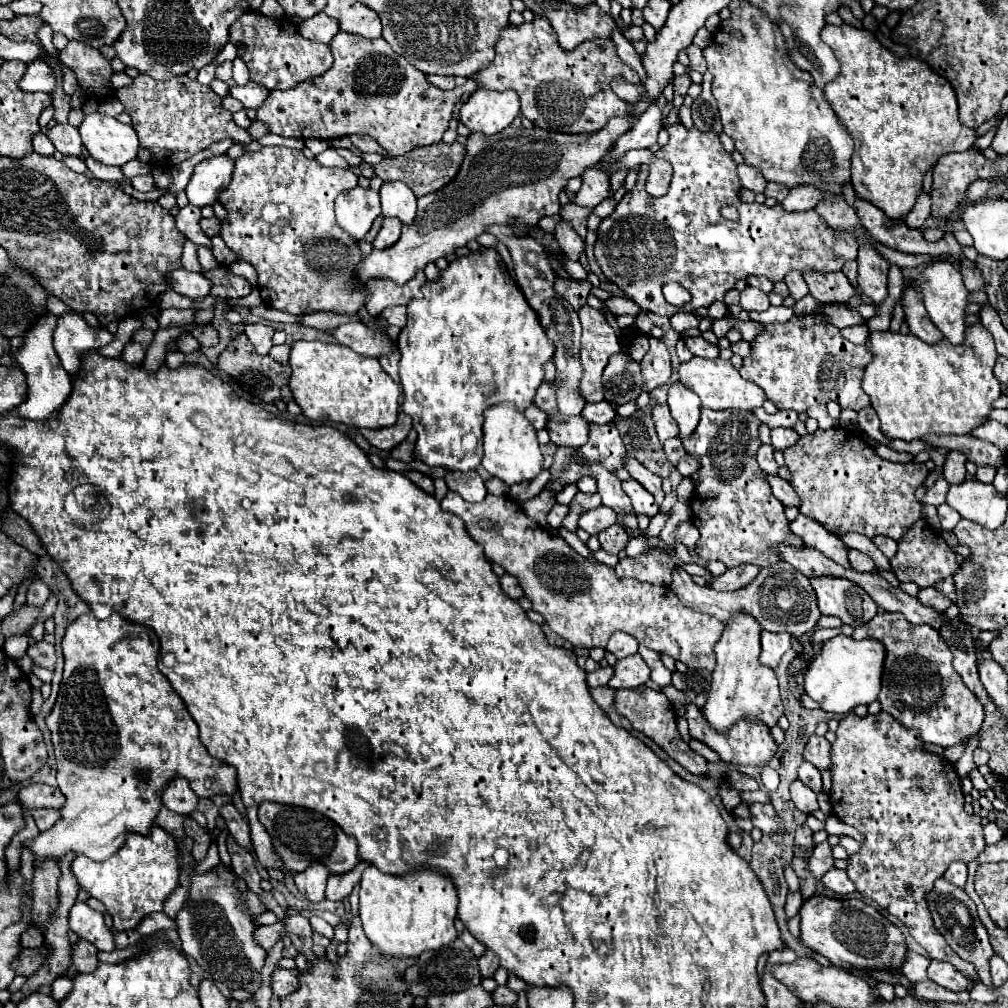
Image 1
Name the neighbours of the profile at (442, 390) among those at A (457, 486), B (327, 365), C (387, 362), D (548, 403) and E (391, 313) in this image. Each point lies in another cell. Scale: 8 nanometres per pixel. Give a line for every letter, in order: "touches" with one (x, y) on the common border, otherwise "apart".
A: touches (460, 470)
B: touches (402, 396)
C: touches (399, 364)
D: touches (536, 391)
E: touches (407, 316)

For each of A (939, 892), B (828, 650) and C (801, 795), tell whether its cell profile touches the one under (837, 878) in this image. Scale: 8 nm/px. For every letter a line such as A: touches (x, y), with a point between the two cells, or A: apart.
A: apart
B: apart
C: apart

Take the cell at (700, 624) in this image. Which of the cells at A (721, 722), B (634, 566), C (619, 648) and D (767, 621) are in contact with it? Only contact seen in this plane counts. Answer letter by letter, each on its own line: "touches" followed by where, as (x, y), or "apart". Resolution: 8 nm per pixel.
A: touches (714, 646)
B: touches (638, 580)
C: touches (626, 633)
D: touches (694, 609)

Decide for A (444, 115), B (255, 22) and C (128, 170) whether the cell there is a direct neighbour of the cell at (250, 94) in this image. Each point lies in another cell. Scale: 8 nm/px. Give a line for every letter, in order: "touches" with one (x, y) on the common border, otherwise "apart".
A: touches (264, 101)
B: touches (260, 84)
C: apart

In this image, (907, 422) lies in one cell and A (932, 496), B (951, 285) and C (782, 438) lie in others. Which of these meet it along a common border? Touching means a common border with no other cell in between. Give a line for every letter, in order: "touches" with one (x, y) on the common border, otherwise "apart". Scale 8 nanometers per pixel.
A: apart
B: touches (959, 343)
C: apart

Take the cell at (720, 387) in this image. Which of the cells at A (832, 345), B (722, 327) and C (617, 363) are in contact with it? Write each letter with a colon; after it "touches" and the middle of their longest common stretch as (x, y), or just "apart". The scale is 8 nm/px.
A: touches (753, 382)
B: apart
C: apart

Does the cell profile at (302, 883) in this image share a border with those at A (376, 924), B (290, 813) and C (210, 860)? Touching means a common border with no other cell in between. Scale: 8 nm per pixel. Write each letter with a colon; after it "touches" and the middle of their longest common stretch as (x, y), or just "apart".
A: apart
B: touches (313, 863)
C: apart

